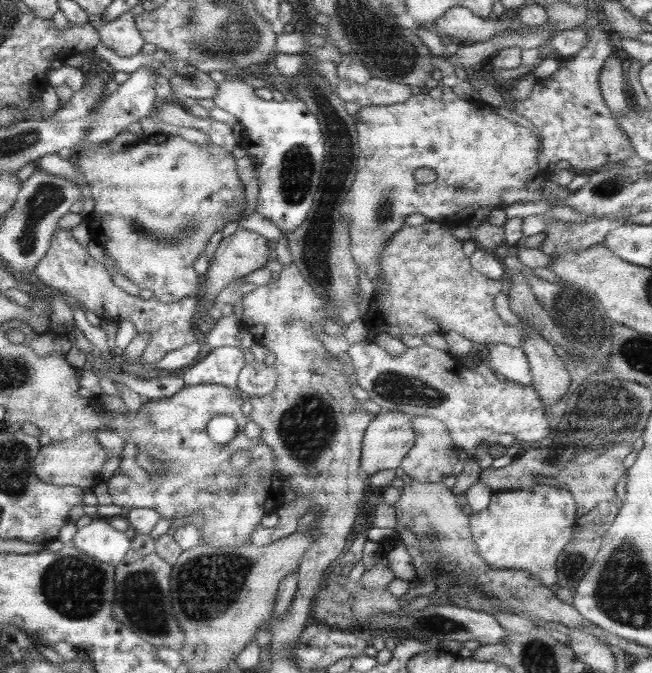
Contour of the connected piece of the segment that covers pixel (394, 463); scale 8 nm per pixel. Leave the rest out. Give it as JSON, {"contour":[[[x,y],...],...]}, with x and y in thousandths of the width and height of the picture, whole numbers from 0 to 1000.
{"contour":[[[618,612],[578,614],[561,633],[561,643],[554,654],[551,695],[560,710],[581,698],[600,698],[609,695],[613,684],[627,670],[635,658],[633,639],[630,637],[630,620]]]}

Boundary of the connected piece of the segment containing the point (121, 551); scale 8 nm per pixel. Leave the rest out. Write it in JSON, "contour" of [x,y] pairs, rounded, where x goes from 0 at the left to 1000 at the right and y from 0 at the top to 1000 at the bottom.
{"contour":[[[155,773],[118,785],[109,807],[121,820],[147,834],[175,842],[198,816],[198,801],[186,790]]]}

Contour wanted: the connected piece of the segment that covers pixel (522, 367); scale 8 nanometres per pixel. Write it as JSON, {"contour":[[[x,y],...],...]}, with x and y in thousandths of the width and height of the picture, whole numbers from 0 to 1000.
{"contour":[[[755,511],[744,517],[747,544],[759,556],[768,556],[775,566],[787,566],[799,574],[814,571],[808,530],[799,516],[776,511]]]}

